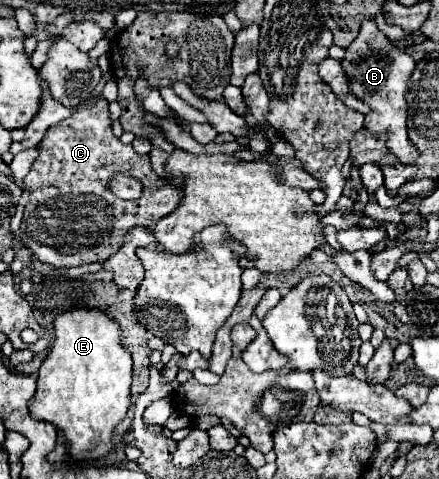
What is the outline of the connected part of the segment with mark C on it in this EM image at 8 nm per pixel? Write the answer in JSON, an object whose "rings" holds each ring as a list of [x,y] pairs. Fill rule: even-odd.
{"rings":[[[98,95],[96,101],[86,99],[72,109],[74,113],[68,119],[58,125],[52,125],[46,131],[44,139],[38,145],[40,155],[22,183],[30,197],[20,225],[20,241],[24,247],[30,249],[32,255],[36,255],[38,261],[54,267],[82,267],[108,259],[108,255],[118,251],[118,247],[124,243],[128,227],[152,227],[158,219],[162,219],[162,215],[168,215],[178,205],[178,191],[174,191],[170,183],[166,183],[154,173],[150,157],[136,153],[132,145],[124,145],[112,133],[108,101],[104,99],[104,95]],[[118,173],[126,173],[142,183],[142,195],[138,199],[124,201],[110,191],[110,181]]]}

